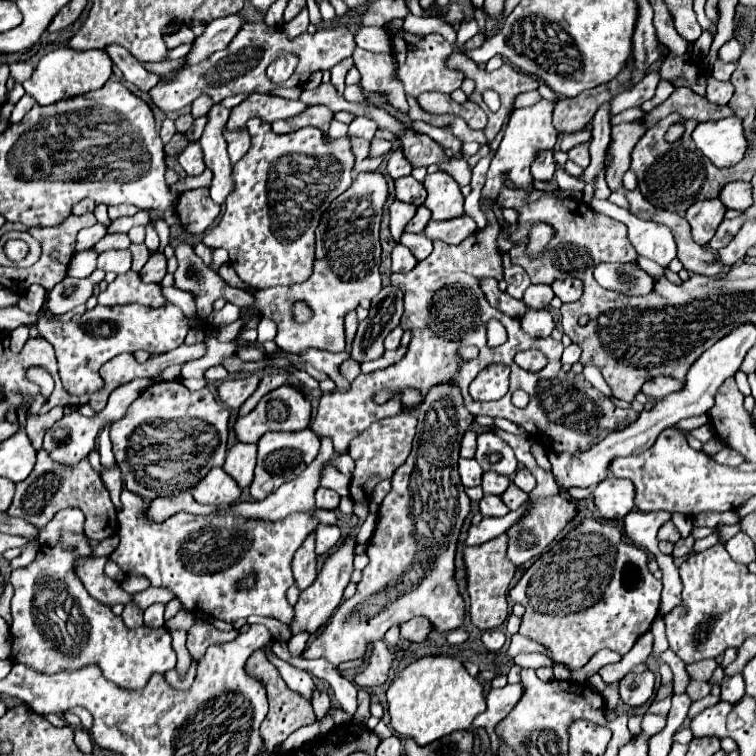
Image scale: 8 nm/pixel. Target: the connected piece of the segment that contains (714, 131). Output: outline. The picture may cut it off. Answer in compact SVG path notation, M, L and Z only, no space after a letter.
M729 116L715 122L699 122L693 130L695 146L717 166L729 168L741 162L747 140L743 136L743 128L739 118Z

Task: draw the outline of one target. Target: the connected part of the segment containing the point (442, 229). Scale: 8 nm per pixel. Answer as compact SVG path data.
M459 216L459 218L451 218L451 220L431 220L427 224L427 238L431 240L443 240L447 244L459 244L463 242L467 236L471 236L477 230L477 224L473 218L469 216Z

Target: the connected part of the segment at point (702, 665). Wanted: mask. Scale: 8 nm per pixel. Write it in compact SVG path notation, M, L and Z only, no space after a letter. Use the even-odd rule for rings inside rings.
M703 660L703 662L695 662L687 666L687 672L691 678L699 678L699 680L709 680L713 670L717 668L715 660Z

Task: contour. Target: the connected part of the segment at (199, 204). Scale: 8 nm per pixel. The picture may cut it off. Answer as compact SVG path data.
M207 188L181 192L175 206L175 214L179 216L187 238L203 234L219 216L219 210L221 208L207 198Z

